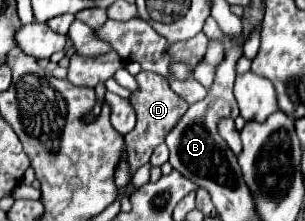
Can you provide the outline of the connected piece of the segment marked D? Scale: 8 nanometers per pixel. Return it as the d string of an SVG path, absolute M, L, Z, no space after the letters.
M140 71L134 79L138 83L138 89L132 91L130 103L136 109L138 121L136 121L136 127L124 137L126 147L128 147L128 165L130 165L132 171L136 171L144 163L148 163L152 151L160 143L164 143L164 137L168 135L168 131L172 131L172 127L182 119L184 111L188 109L188 103L180 101L180 97L168 87L168 83L160 75L148 73L148 71Z

